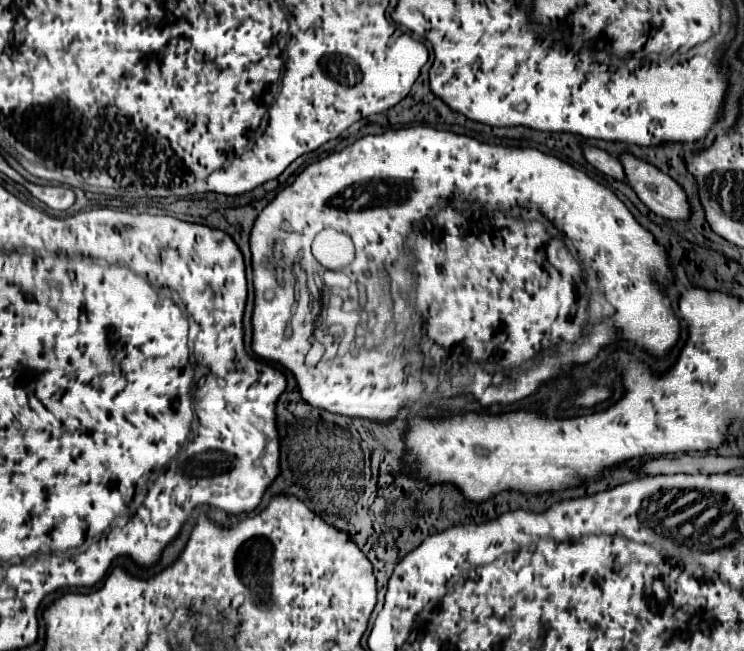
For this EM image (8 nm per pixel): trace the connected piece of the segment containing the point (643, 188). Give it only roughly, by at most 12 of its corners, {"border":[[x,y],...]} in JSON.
{"border":[[628,152],[626,182],[654,214],[690,216],[684,190],[668,174]]}

